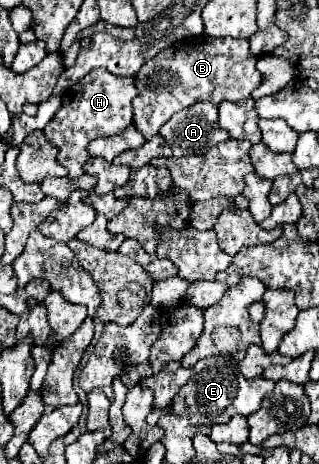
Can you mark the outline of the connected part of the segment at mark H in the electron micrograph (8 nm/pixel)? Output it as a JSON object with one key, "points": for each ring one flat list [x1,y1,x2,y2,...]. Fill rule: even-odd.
{"points":[[102,68,86,74,66,92,62,108,46,124,44,136,58,148,58,162,68,170,68,178,74,180,84,174,82,166,90,160,90,154,86,150,90,140,118,136,132,124,132,100,136,96,138,88,134,86,134,78,114,76]]}

